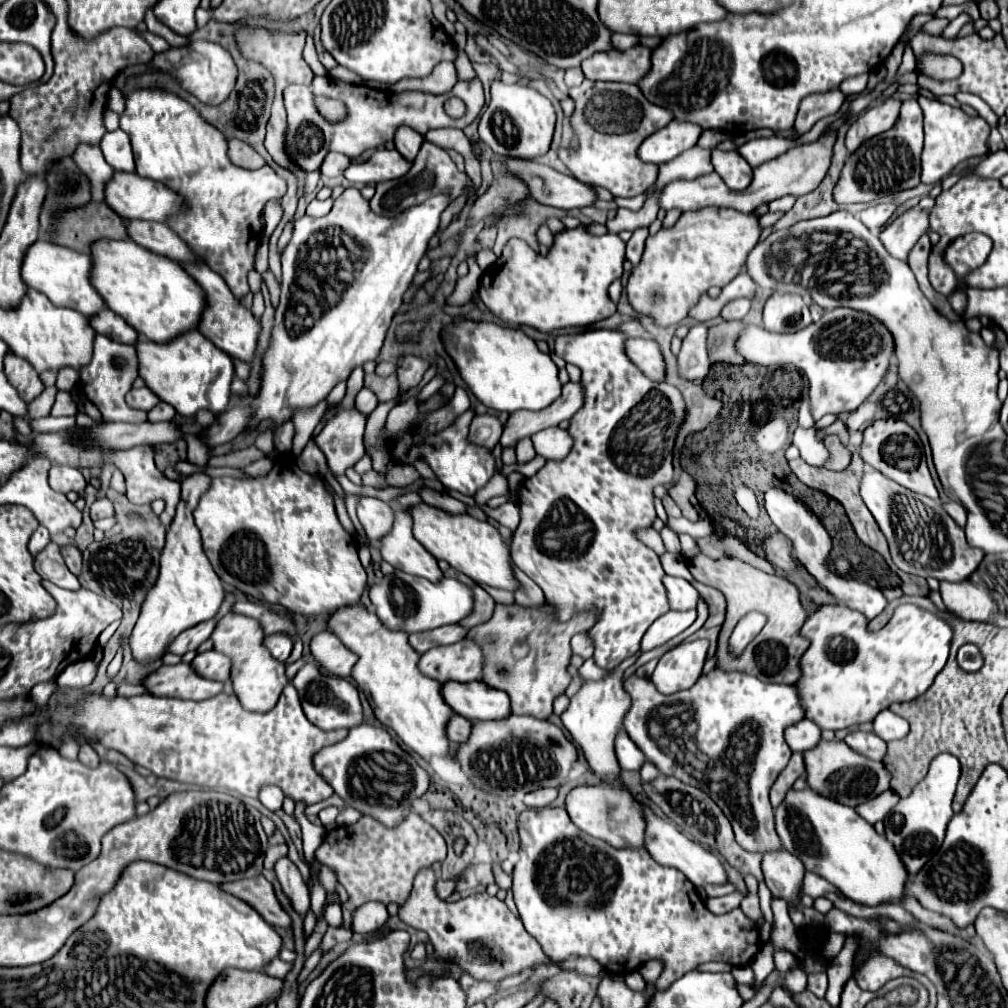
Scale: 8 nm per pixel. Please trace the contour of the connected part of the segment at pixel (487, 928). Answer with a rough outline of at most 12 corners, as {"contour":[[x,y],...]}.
{"contour":[[432,869],[398,913],[434,945],[416,983],[454,963],[498,983],[536,965],[606,975],[590,957],[552,961],[498,897],[438,899]]}

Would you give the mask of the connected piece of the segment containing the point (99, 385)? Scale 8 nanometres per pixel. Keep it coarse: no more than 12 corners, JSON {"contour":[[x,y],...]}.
{"contour":[[96,335],[80,371],[86,397],[106,421],[146,421],[124,395],[136,371],[134,345]]}

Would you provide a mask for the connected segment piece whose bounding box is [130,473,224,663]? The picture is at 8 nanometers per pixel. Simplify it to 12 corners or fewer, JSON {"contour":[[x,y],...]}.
{"contour":[[212,477],[182,481],[156,587],[130,635],[142,663],[212,619],[224,583],[192,519]]}

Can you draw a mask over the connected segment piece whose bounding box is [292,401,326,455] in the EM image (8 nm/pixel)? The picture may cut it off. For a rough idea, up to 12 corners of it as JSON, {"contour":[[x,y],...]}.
{"contour":[[326,401],[310,411],[298,411],[296,427],[294,455],[302,453],[326,411]]}

